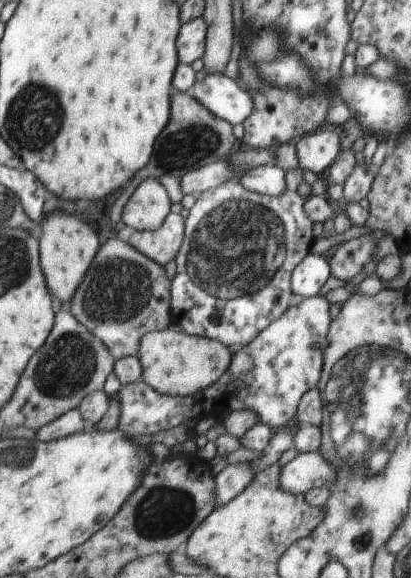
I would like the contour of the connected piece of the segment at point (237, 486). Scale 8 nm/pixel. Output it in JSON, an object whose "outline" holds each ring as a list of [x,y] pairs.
{"outline":[[[251,462],[228,464],[215,476],[216,506],[235,499],[253,481],[255,474],[251,469]]]}

